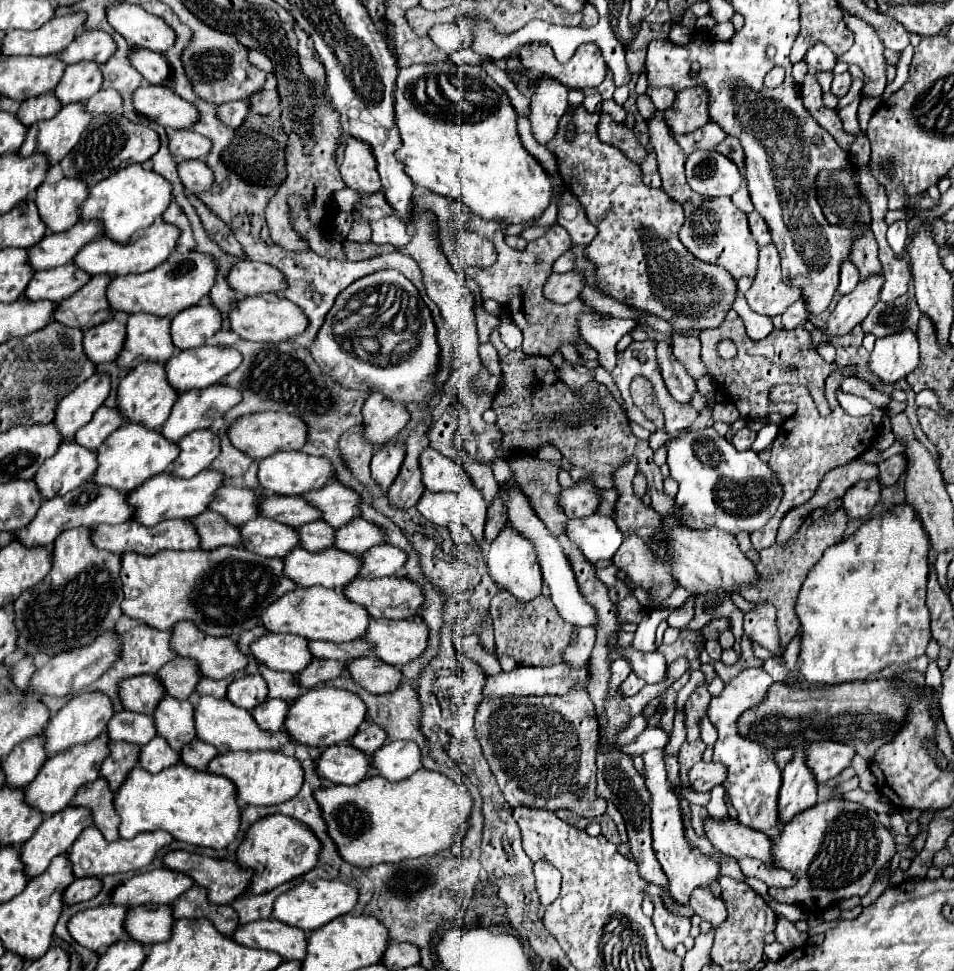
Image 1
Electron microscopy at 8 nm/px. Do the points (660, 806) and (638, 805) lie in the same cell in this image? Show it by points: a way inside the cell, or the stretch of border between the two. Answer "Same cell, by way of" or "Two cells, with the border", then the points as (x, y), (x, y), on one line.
Two cells, with the border (643, 775), (646, 788), (650, 791), (651, 796), (650, 818), (654, 854), (658, 862), (660, 862), (664, 874), (668, 877), (670, 885)

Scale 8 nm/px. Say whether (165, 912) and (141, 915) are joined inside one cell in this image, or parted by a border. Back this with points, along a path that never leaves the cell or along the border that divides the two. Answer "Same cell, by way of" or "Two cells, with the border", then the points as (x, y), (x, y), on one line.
Same cell, by way of (153, 917)

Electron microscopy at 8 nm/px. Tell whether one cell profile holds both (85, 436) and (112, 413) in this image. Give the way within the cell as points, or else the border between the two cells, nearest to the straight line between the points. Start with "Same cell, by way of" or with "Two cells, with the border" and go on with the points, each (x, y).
Same cell, by way of (97, 423)

